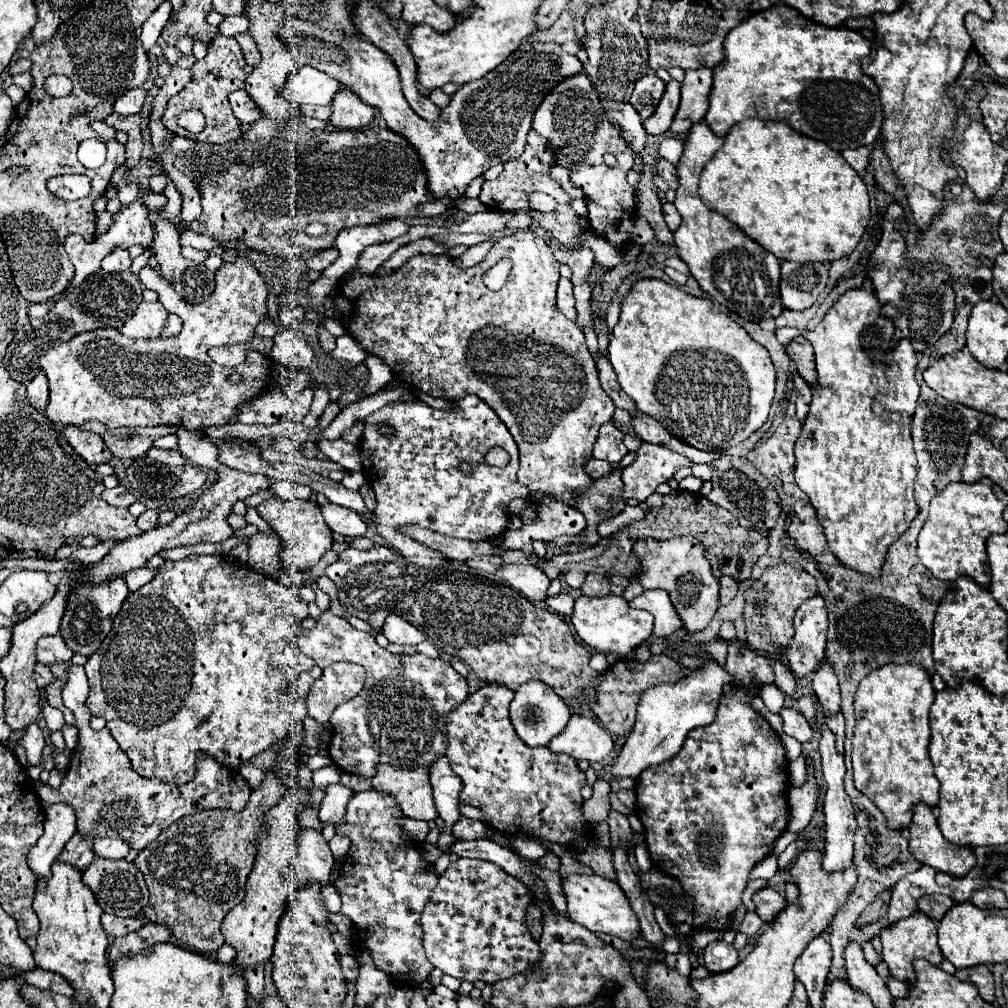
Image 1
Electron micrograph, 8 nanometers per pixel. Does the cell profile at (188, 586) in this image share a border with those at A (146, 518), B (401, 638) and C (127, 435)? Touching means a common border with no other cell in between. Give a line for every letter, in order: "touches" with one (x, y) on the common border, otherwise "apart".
A: apart
B: apart
C: apart

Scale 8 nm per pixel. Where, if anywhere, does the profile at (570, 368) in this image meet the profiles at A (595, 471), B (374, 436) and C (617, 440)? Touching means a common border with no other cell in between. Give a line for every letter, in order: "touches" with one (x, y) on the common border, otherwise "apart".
A: touches (584, 470)
B: touches (507, 430)
C: touches (597, 436)

